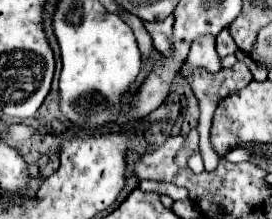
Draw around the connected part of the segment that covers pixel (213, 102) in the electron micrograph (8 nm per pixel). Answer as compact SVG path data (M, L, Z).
M237 61L231 69L221 69L219 73L195 69L195 73L189 79L189 85L195 91L199 99L199 107L201 107L201 119L199 119L197 129L201 135L199 149L201 149L201 157L207 171L213 171L217 167L217 153L213 151L209 143L209 127L211 127L215 107L227 95L243 89L251 79L253 79L251 71L241 61Z

